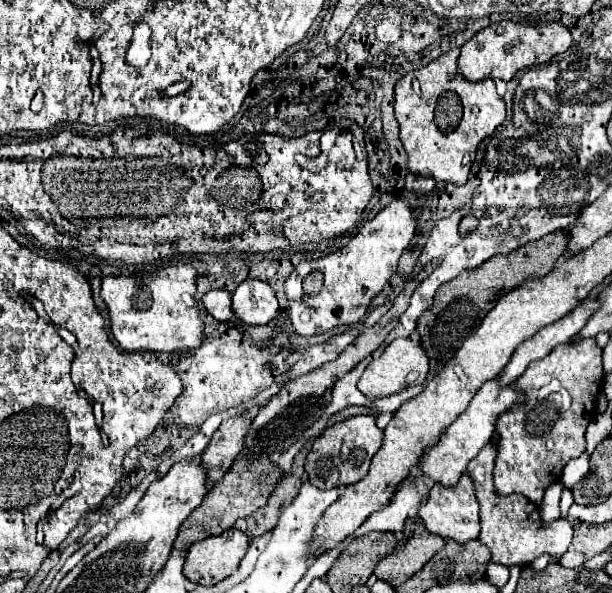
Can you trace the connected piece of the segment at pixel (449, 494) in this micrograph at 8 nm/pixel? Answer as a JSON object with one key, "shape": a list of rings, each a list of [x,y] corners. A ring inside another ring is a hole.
{"shape":[[[467,474],[461,476],[459,484],[445,488],[441,484],[435,484],[429,492],[427,504],[419,510],[419,518],[425,522],[427,530],[433,534],[439,534],[443,538],[453,538],[457,542],[467,542],[479,536],[479,504],[473,494],[473,484]]]}

